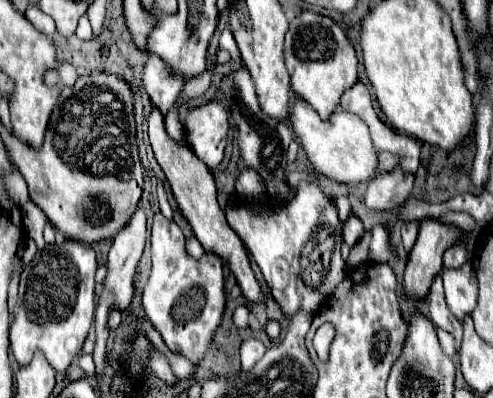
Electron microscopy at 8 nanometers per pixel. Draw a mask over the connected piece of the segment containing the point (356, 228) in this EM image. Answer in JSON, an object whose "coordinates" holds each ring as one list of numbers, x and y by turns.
{"coordinates":[[350,215,350,217,348,217,348,221,346,221,346,223,344,223,344,227,342,227,344,243,352,247,352,245,362,237,362,233,364,233,362,221,360,221,356,215]]}

